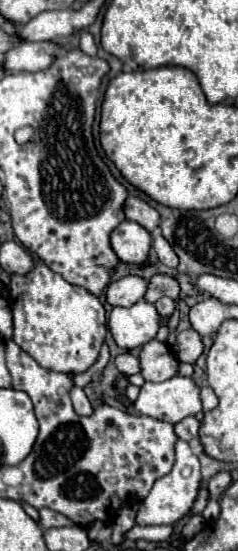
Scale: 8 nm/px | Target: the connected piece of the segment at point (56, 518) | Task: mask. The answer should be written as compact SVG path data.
M41 508L39 510L39 522L41 522L41 528L57 528L57 526L71 526L73 522L69 518L65 518L63 514L57 514L55 510L49 510L49 508Z

